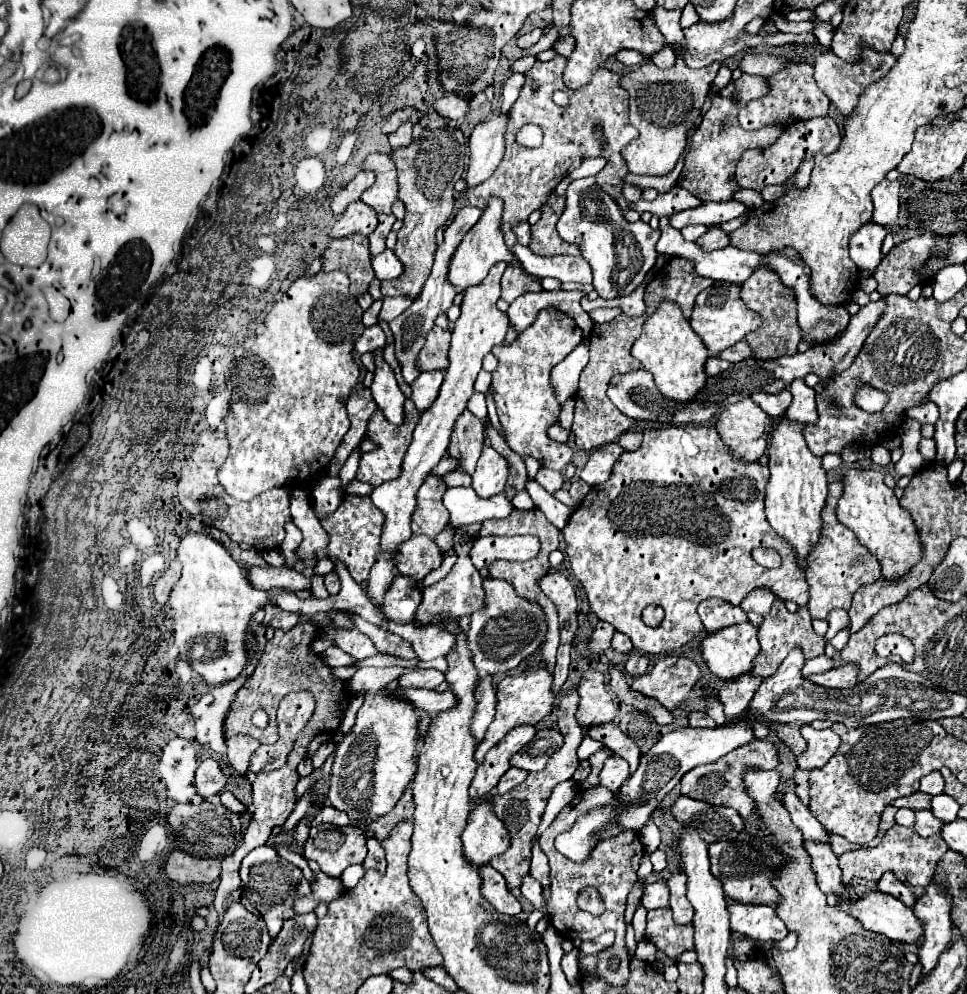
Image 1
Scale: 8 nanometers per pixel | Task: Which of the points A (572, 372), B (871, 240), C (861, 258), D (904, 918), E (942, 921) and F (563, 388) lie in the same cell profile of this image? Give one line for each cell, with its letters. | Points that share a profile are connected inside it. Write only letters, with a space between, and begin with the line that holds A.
A F
B C
D
E

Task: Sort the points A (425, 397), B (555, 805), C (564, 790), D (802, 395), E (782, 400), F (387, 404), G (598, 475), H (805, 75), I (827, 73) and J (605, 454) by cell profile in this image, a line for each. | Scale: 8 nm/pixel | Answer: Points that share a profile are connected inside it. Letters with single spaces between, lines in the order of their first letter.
A
B C
D
E
F
G J
H
I

